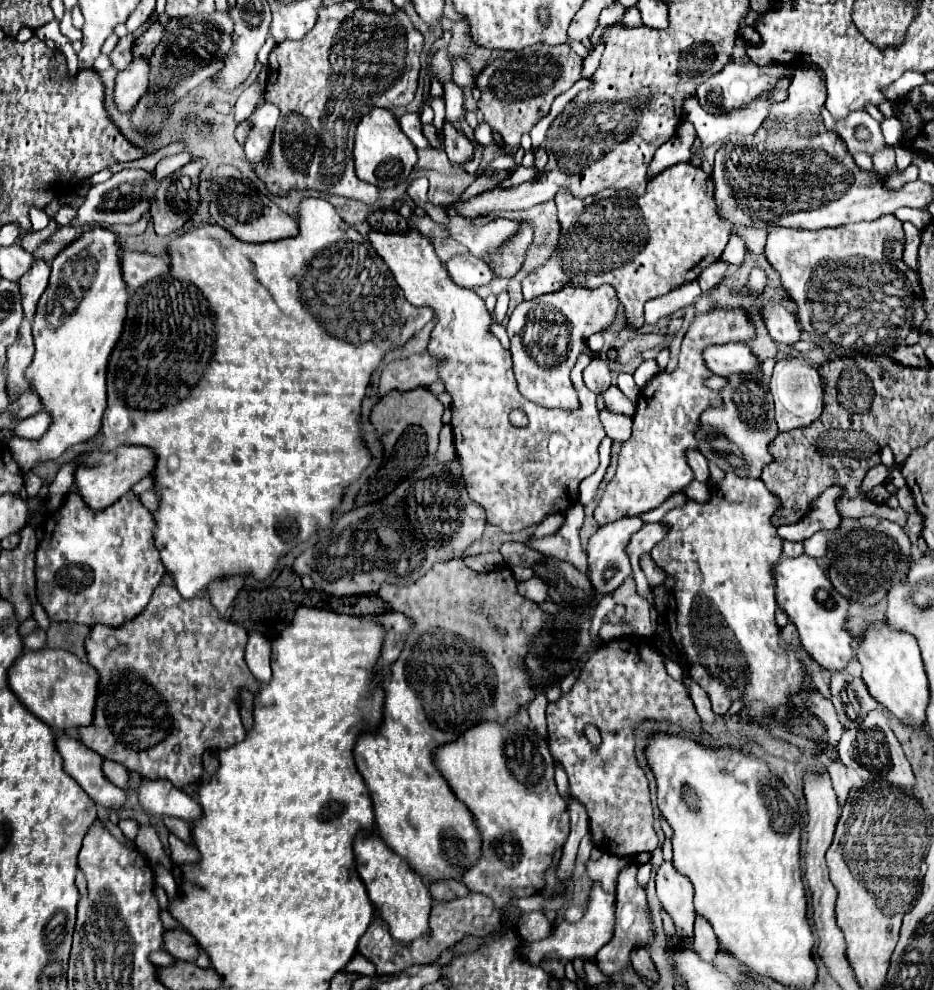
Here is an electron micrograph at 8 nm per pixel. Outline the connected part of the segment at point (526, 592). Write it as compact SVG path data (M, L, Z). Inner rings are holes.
M528 578L524 582L518 582L518 594L532 602L542 602L548 594L548 586L544 582L538 582L536 578Z

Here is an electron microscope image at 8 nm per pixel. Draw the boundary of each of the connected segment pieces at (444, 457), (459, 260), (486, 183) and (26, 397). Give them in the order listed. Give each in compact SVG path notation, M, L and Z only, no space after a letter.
M444 424L442 432L440 432L440 446L436 452L436 460L438 462L450 462L454 458L454 444L452 444L452 430L450 424Z
M472 254L452 256L446 262L446 270L448 270L448 276L452 278L452 282L456 282L462 288L470 288L470 290L484 286L494 278L490 266L486 266L486 262L482 258L476 258Z
M505 170L497 172L492 178L487 178L484 175L478 175L474 182L461 194L460 201L465 202L471 197L494 189L499 186L502 181L509 178L510 175L511 172Z
M22 392L10 406L8 406L8 412L12 418L16 420L24 420L28 416L34 416L36 412L42 410L42 404L38 404L38 398L34 398L34 394L28 392Z

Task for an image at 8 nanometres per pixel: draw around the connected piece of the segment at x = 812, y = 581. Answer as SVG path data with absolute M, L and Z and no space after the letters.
M802 554L798 558L782 556L772 574L776 578L778 606L788 614L800 636L802 648L824 670L844 670L854 652L854 638L842 628L848 614L848 600L842 598L832 586L814 558Z

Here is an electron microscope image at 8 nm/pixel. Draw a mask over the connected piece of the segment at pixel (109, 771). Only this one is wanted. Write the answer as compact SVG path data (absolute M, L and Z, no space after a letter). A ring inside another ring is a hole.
M104 758L104 762L102 762L102 772L104 772L104 776L106 776L114 786L118 786L118 788L126 788L126 786L128 786L128 770L126 770L122 764Z

